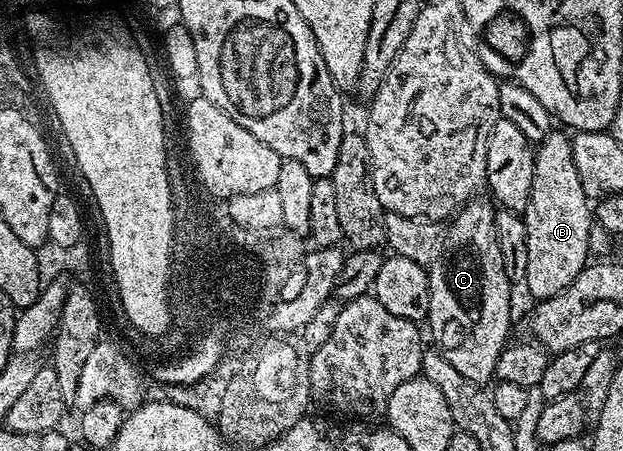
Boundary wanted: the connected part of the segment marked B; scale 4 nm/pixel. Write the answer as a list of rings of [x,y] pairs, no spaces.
[[[549,132],[536,146],[533,155],[531,199],[523,214],[527,227],[527,275],[523,285],[524,288],[529,288],[533,299],[554,297],[562,293],[581,274],[581,270],[590,260],[591,201],[585,196],[583,183],[579,183],[579,171],[575,171],[575,159],[571,159],[571,137],[568,132],[565,133]]]

